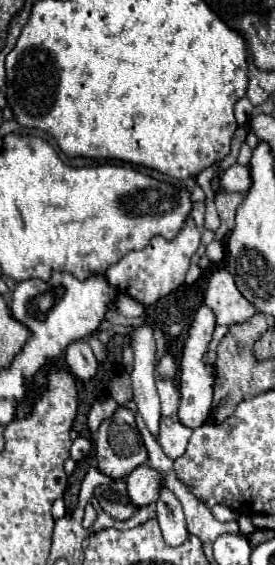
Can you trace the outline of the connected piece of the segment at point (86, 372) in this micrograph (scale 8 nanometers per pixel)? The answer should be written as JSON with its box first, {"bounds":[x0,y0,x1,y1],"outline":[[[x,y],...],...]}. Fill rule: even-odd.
{"bounds":[65,340,97,380],"outline":[[[87,340],[73,342],[65,352],[65,362],[67,362],[71,374],[79,380],[91,380],[97,374],[97,360],[95,360]]]}

